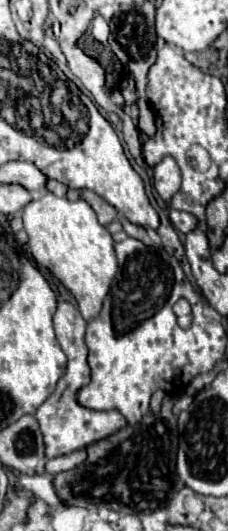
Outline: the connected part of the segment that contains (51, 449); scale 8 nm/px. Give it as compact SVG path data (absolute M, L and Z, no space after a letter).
M66 300L58 302L58 310L54 314L54 332L56 332L56 338L58 338L64 354L68 356L68 368L66 368L66 374L60 378L56 392L34 414L38 424L40 424L40 432L44 436L46 458L58 458L58 456L70 454L74 450L86 448L86 446L102 440L102 438L108 438L110 434L114 434L114 432L118 432L120 428L126 426L126 418L118 410L98 412L98 410L84 408L78 402L78 390L90 382L88 346L84 342L86 324L88 322L82 318L82 314L76 306L72 306Z

